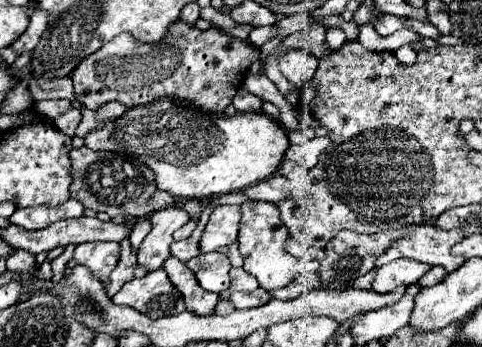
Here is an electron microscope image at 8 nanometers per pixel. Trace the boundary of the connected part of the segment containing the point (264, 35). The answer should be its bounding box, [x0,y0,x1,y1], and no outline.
[249,25,277,47]

